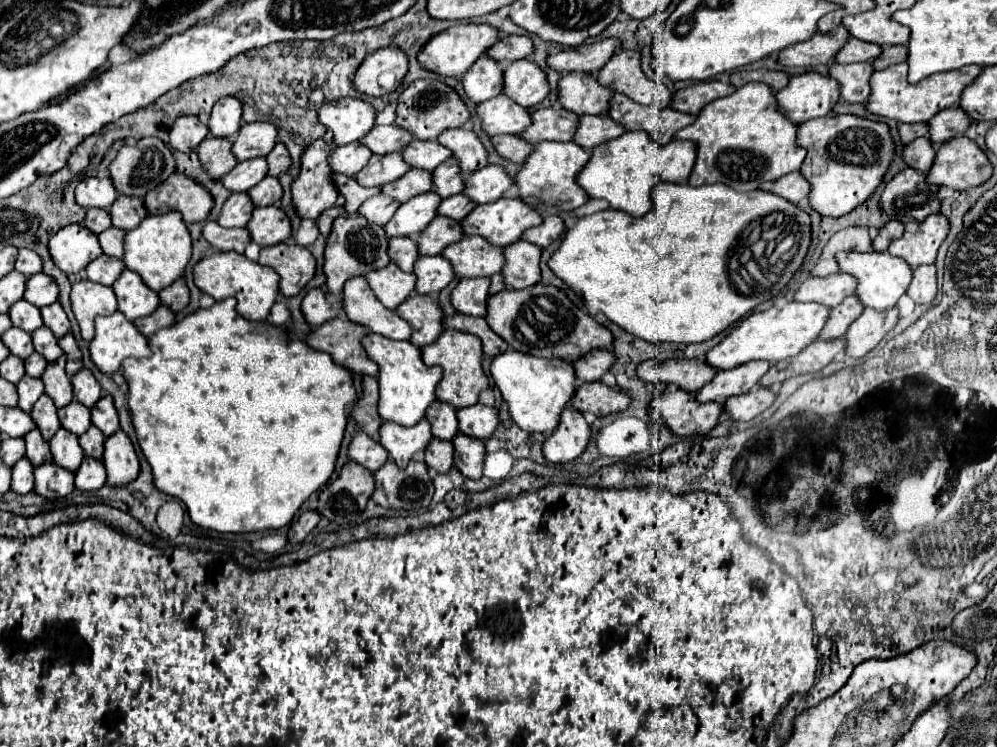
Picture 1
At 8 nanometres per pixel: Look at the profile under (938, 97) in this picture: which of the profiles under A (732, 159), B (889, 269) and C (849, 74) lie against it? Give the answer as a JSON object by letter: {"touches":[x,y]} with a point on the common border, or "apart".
{"A":"apart","B":"apart","C":{"touches":[869,86]}}

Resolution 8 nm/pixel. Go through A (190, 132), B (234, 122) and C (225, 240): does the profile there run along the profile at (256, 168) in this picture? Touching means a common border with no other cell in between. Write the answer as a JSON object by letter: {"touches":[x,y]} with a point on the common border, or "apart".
{"A":"apart","B":"apart","C":"apart"}

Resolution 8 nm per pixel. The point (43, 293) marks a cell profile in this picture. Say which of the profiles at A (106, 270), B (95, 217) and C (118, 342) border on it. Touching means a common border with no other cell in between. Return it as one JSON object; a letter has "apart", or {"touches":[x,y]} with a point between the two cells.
{"A":"apart","B":"apart","C":"apart"}

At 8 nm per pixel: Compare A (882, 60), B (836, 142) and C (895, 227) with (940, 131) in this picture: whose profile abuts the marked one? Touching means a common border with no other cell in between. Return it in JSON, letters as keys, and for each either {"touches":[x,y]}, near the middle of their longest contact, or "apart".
{"A":"apart","B":"apart","C":"apart"}

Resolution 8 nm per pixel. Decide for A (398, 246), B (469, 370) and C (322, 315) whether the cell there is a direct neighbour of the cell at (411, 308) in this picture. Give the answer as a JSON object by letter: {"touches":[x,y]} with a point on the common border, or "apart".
{"A":"apart","B":{"touches":[433,341]},"C":"apart"}

